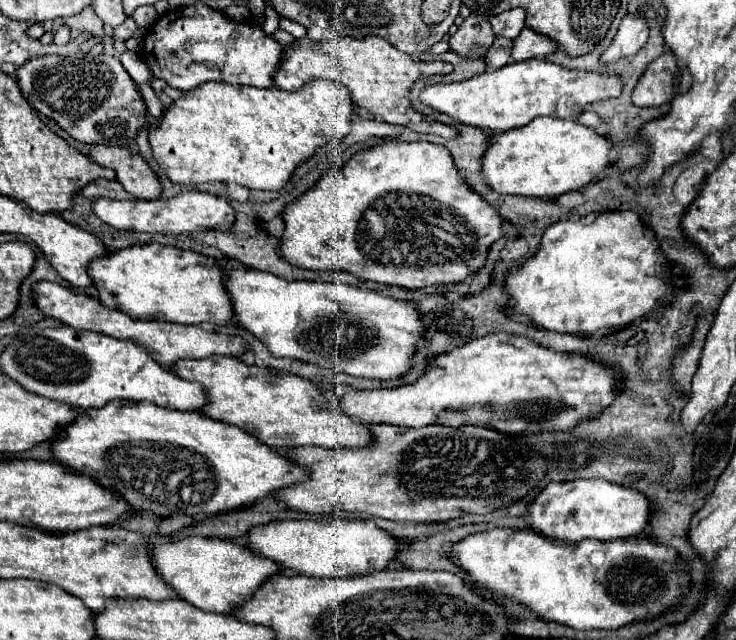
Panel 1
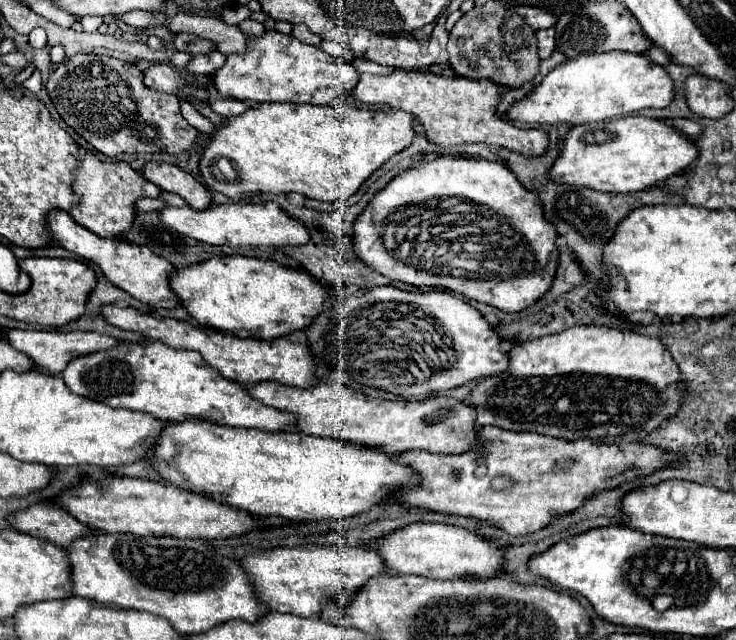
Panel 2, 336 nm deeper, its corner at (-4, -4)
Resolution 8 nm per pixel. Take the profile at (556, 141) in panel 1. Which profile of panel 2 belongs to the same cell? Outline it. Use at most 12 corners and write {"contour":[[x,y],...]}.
{"contour":[[620,117],[564,135],[550,179],[646,191],[696,145],[664,119]]}

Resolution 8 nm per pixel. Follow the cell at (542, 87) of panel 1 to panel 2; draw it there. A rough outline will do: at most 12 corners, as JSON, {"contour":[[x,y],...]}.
{"contour":[[578,55],[514,103],[532,125],[668,107],[648,55]]}

